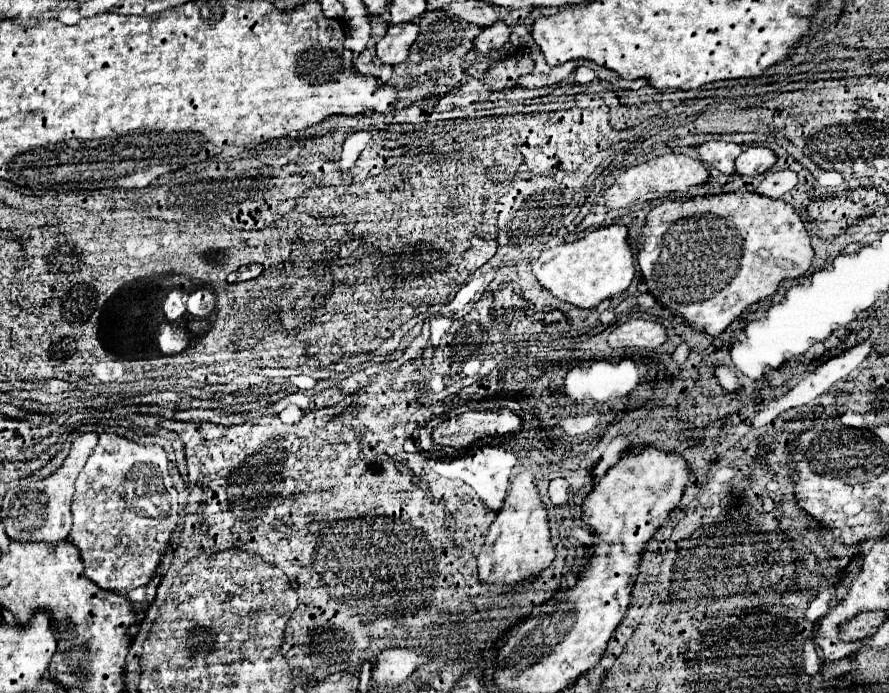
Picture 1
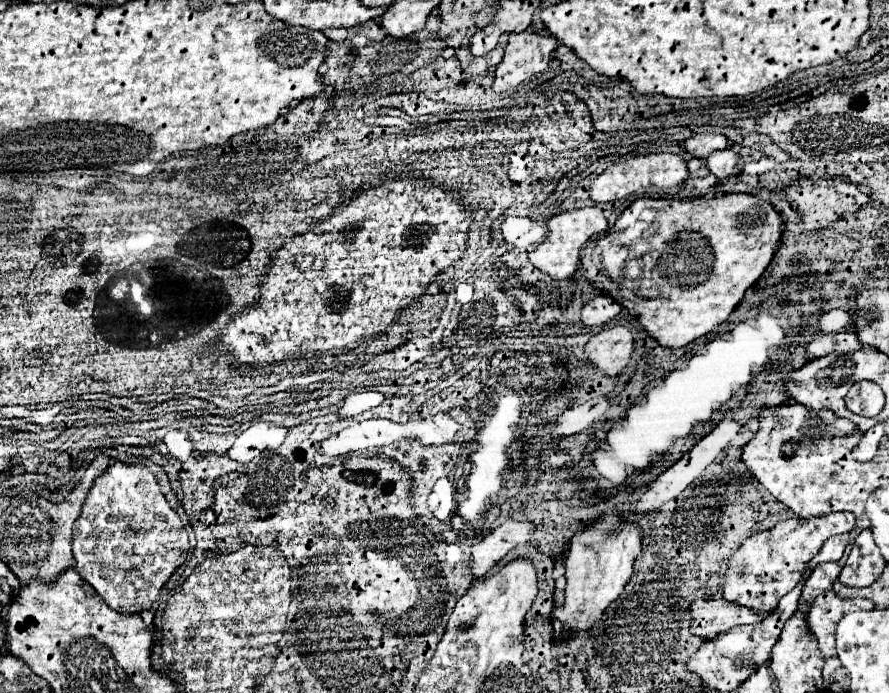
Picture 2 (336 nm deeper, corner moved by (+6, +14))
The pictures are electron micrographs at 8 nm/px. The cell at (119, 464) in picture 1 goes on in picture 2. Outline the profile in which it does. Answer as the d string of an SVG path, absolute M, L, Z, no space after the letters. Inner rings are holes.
M114 459L102 475L98 475L84 499L80 517L74 523L72 549L76 571L90 583L96 593L118 613L140 613L150 609L162 585L186 561L188 533L180 515L168 505L156 475L146 463L122 463Z

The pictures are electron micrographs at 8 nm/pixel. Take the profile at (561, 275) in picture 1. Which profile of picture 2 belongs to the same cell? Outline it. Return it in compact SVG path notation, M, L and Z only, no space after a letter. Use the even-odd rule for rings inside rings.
M596 205L566 211L566 213L558 213L554 217L550 217L546 223L548 223L548 233L550 235L530 253L528 259L536 269L550 275L552 279L570 279L576 273L576 263L580 261L580 249L584 247L584 243L590 237L608 231L608 221L604 217L604 211Z

